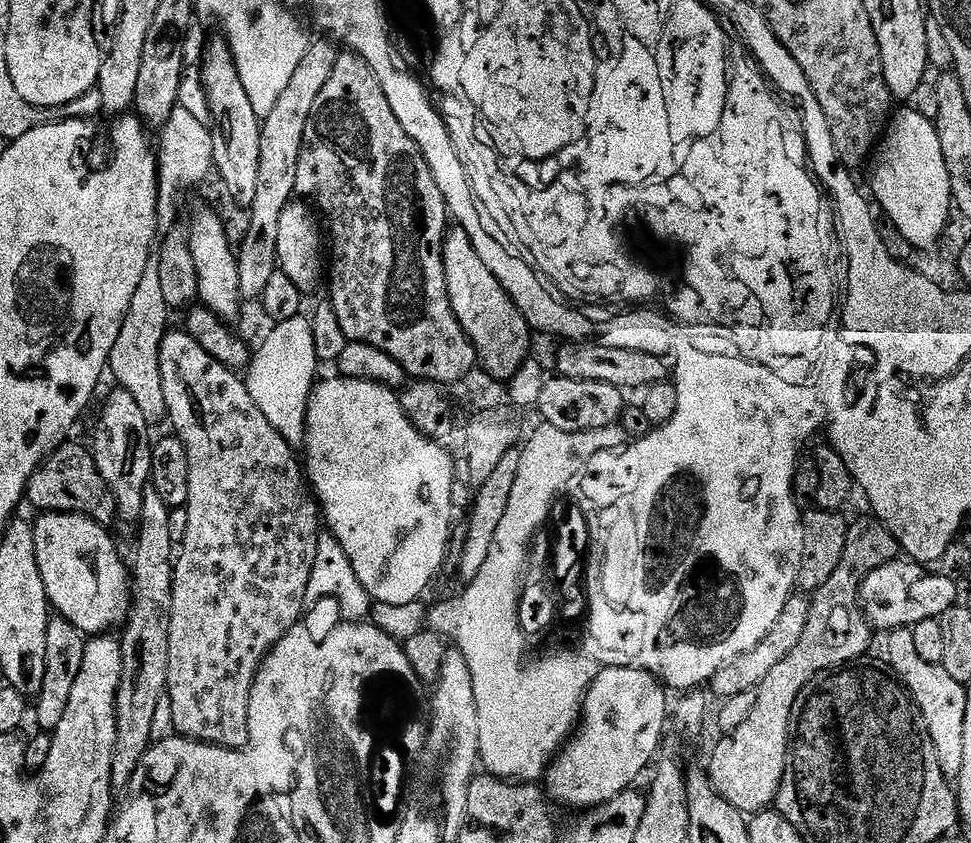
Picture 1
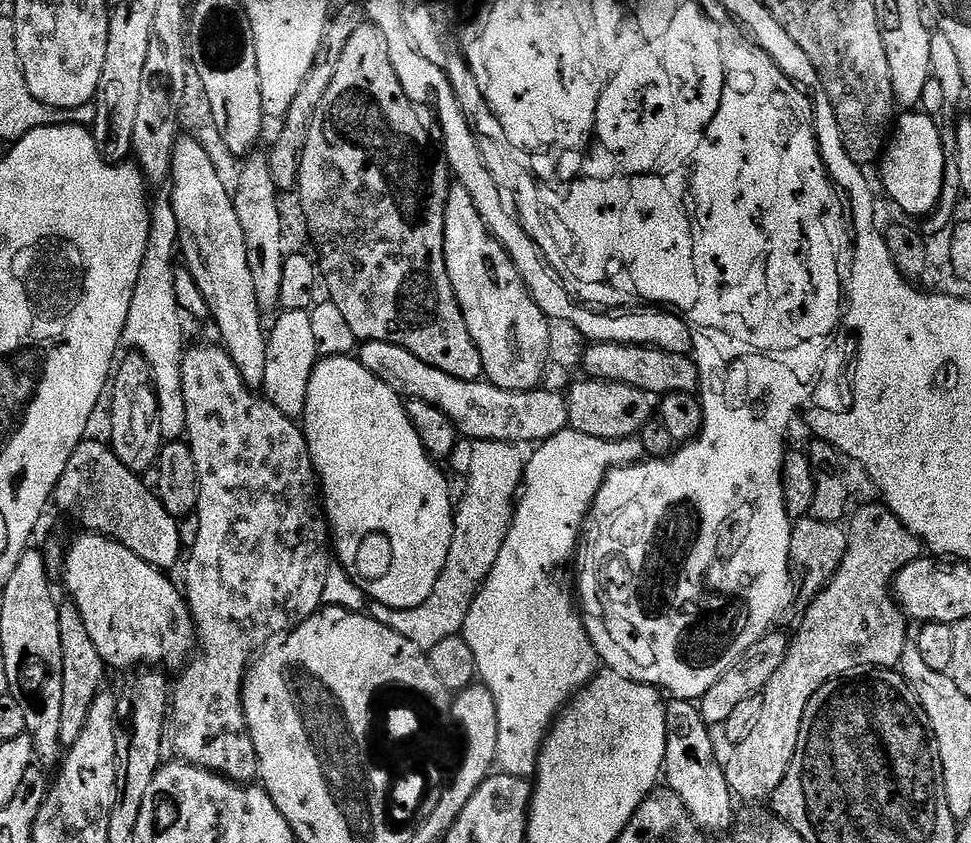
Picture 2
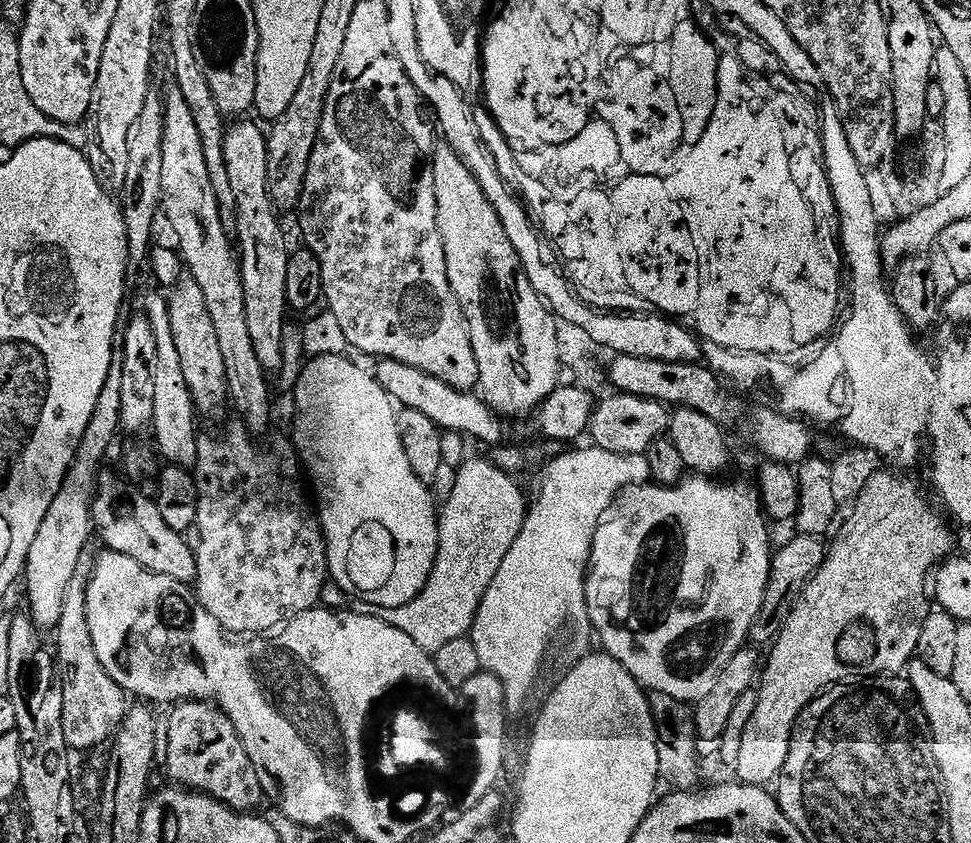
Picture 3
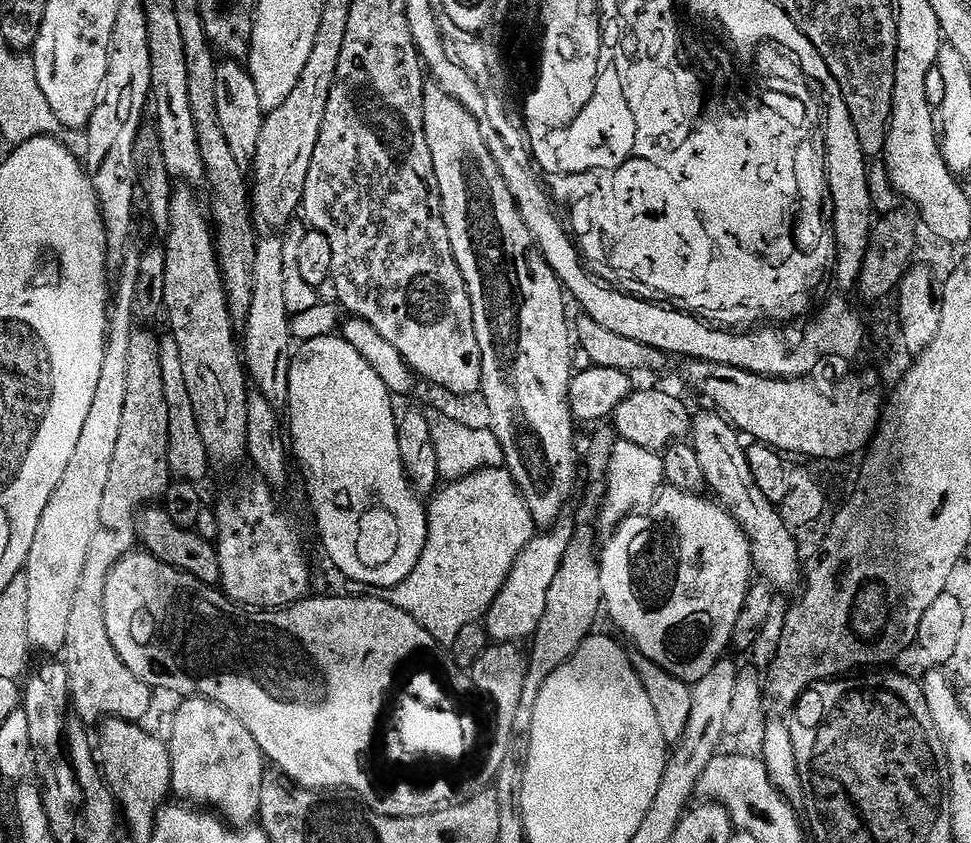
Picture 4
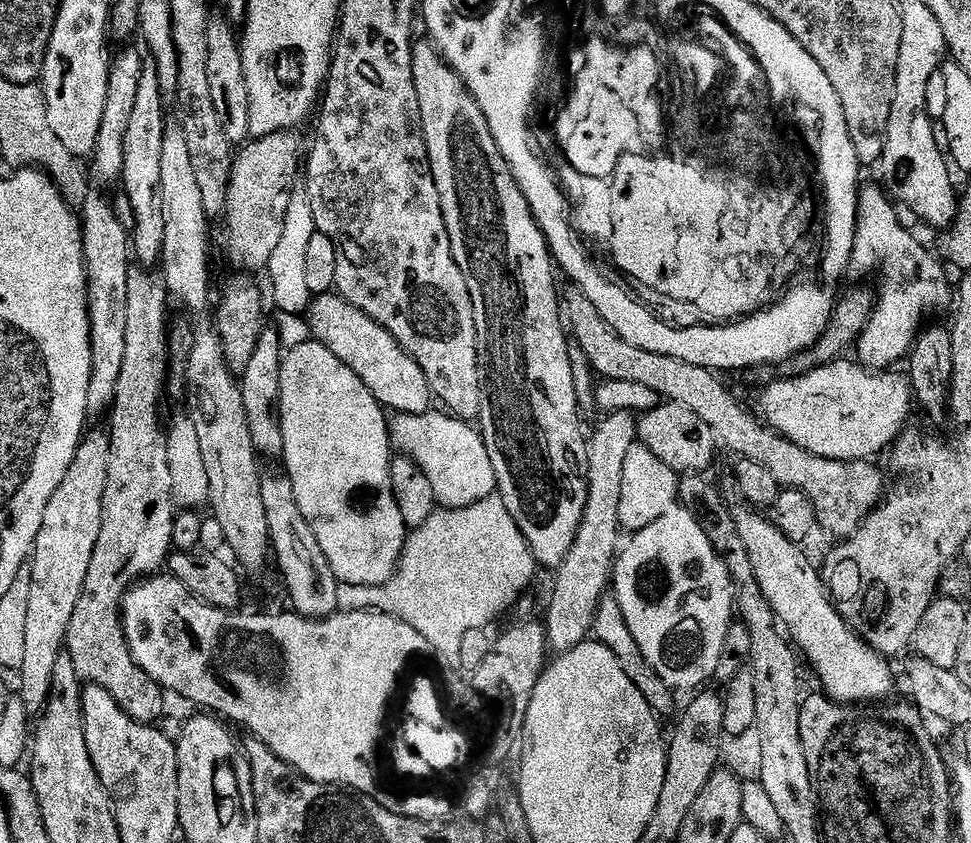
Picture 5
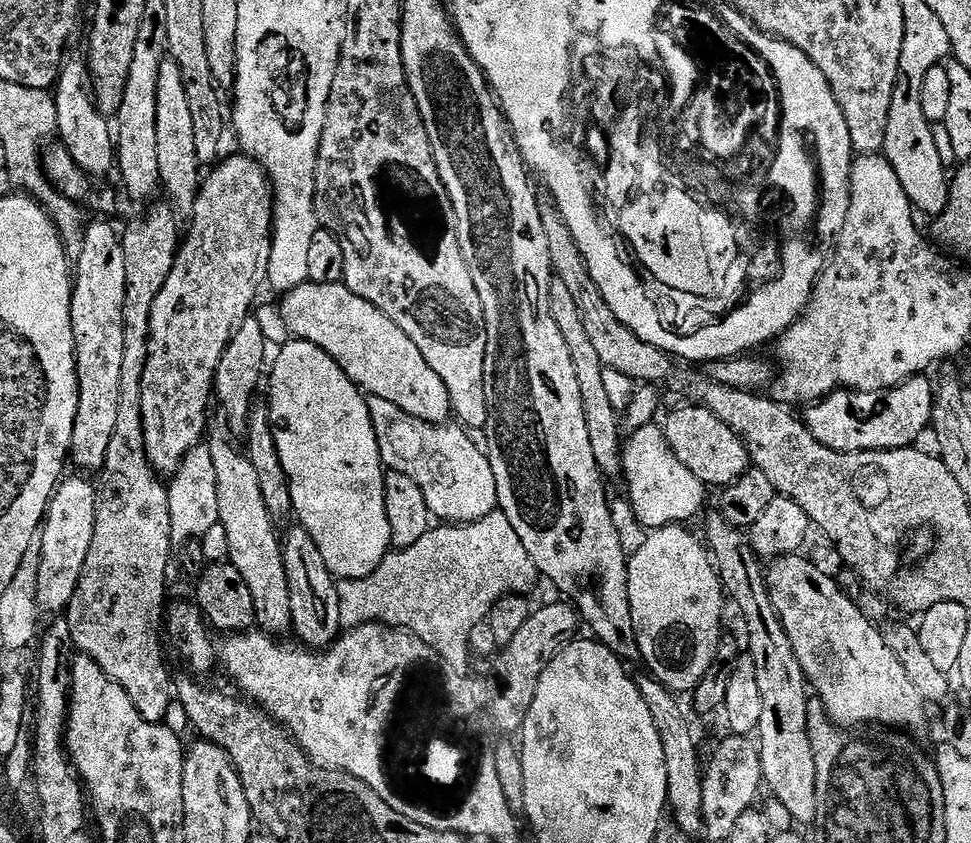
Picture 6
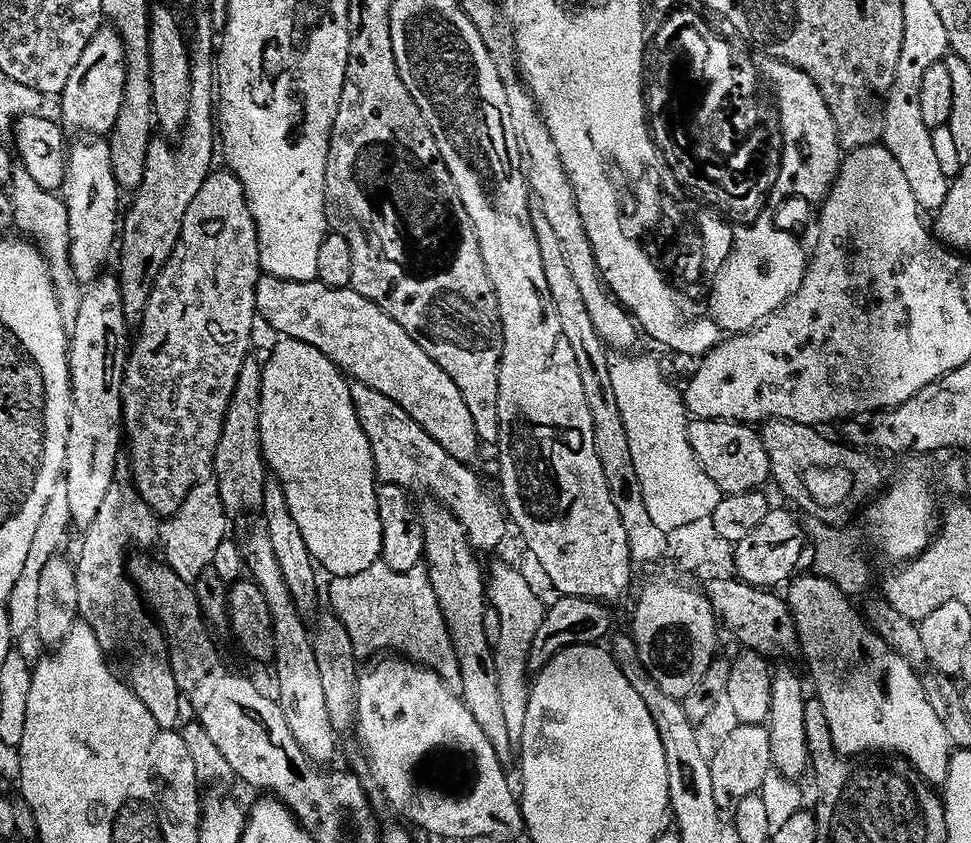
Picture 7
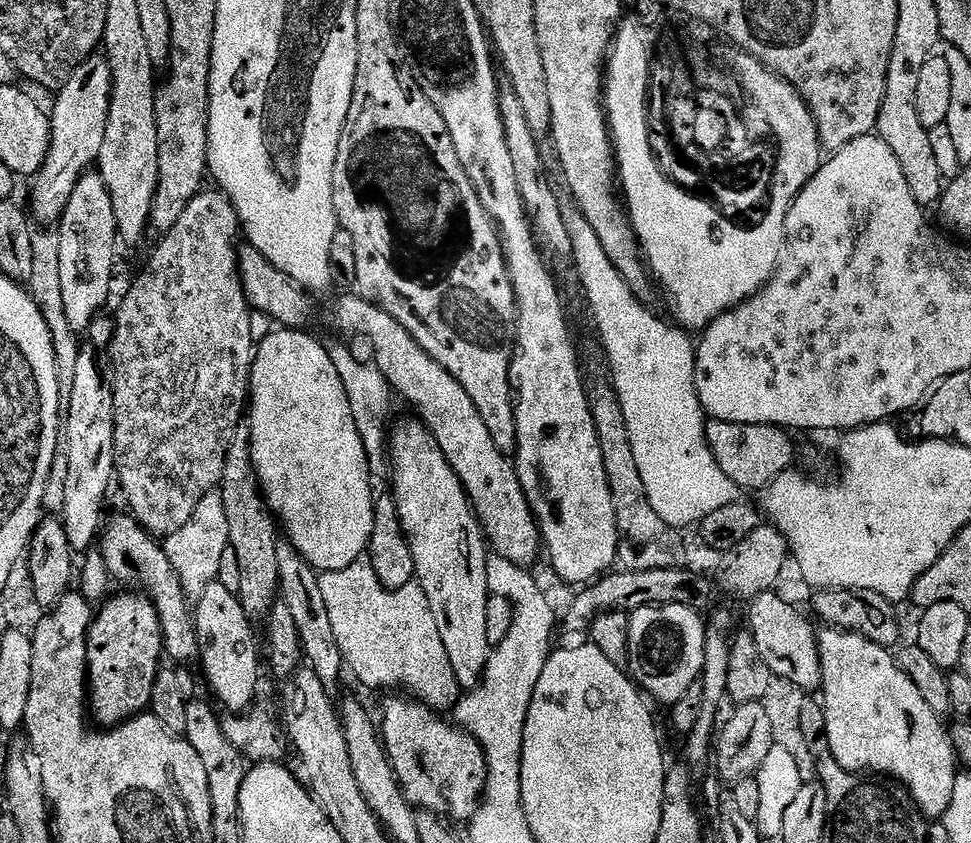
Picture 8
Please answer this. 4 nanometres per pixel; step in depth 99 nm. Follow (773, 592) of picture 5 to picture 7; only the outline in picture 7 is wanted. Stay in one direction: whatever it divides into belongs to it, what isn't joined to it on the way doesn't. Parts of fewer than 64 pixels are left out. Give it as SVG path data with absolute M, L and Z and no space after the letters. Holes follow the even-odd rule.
M811 574L812 576L797 575L795 579L787 585L786 599L788 602L788 609L792 611L792 618L796 622L796 638L799 647L804 648L804 660L808 663L808 672L812 675L812 680L816 683L816 692L814 692L815 699L822 702L822 710L826 714L826 722L830 726L830 734L832 741L836 747L837 752L841 756L849 758L859 757L859 752L888 752L884 754L895 754L897 757L903 758L916 769L916 773L920 775L923 780L927 780L933 786L942 786L948 777L950 770L950 758L954 751L950 738L946 734L946 729L943 728L942 722L938 718L938 714L934 714L934 709L930 706L930 702L926 699L926 690L924 689L924 681L918 675L917 669L913 668L908 661L903 660L897 652L890 650L890 646L885 642L881 636L877 636L875 631L866 623L865 617L856 613L856 608L851 604L849 597L841 588L832 583L830 580L824 579L819 574Z

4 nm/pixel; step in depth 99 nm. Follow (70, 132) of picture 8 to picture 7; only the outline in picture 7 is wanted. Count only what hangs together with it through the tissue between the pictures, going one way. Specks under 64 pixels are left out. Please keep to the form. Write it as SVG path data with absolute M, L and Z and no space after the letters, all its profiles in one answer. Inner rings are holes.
M102 26L94 38L82 50L82 59L74 66L74 74L66 82L66 90L58 97L60 116L65 129L76 134L107 137L122 114L122 102L126 98L126 46L111 26Z

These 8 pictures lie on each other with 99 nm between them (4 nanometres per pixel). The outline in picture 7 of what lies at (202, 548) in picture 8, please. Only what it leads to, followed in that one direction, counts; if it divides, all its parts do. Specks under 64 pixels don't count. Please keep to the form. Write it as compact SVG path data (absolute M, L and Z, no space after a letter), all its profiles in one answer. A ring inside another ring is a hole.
M212 478L201 480L194 486L194 490L190 490L186 502L182 502L175 516L162 528L162 556L172 567L174 574L178 574L178 578L182 578L187 584L195 585L202 570L211 568L218 546L222 546L222 542L229 539L228 523L230 517L224 508L219 484Z

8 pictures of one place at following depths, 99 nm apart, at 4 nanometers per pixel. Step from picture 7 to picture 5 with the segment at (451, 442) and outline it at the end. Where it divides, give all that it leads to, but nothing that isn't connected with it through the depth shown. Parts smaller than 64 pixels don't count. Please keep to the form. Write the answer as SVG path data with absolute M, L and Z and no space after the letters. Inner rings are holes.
M339 294L317 296L306 313L311 335L334 354L342 358L374 394L376 401L393 413L422 414L433 407L434 397L426 374L419 362L400 347L400 343L362 310L358 310Z

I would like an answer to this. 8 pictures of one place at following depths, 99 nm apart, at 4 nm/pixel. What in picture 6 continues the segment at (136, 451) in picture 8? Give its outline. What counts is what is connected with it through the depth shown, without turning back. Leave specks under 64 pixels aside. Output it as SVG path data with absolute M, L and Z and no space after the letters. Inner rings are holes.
M243 154L235 155L229 160L221 159L209 171L213 172L203 177L190 217L192 226L183 237L170 278L166 278L166 286L162 286L161 293L154 300L150 316L148 357L142 376L142 422L146 434L146 458L161 478L175 476L190 450L201 447L209 431L208 407L214 404L219 363L238 326L249 319L257 303L256 295L260 287L265 287L268 278L274 193L268 174L258 161Z

